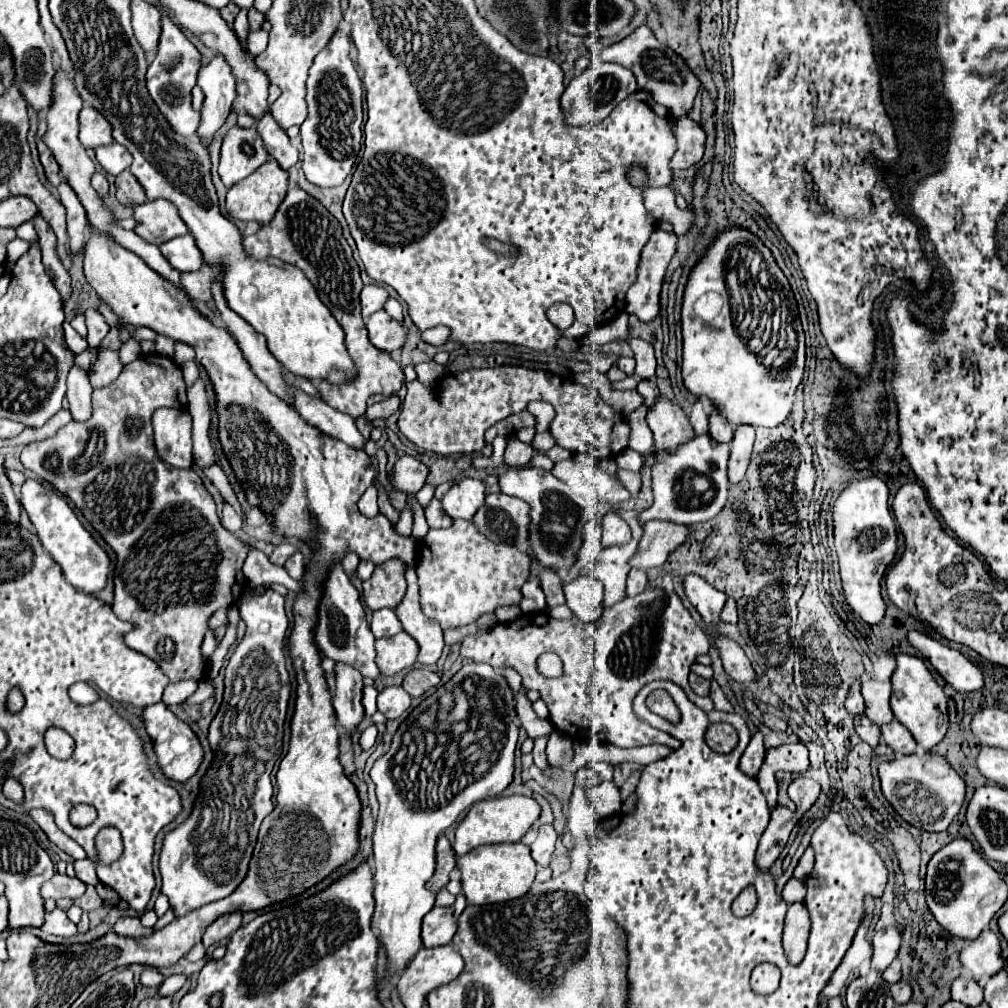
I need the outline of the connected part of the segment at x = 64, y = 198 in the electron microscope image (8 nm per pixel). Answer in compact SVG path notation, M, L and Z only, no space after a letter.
M61 181L57 191L61 197L61 203L67 209L67 231L69 231L69 239L71 239L69 245L73 251L77 251L81 247L83 235L85 235L85 223L87 223L85 209L79 203L79 199L75 197L75 191L67 185L67 181Z

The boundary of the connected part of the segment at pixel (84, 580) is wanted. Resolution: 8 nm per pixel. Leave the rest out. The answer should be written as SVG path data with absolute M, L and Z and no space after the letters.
M27 479L21 487L21 507L27 511L43 549L61 565L65 579L83 593L97 593L103 589L111 569L107 553L97 545L91 533L81 525L73 509L67 505L65 497L55 493L53 489L43 487L43 483L35 479Z

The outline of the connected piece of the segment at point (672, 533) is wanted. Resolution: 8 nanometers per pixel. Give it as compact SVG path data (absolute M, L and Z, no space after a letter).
M647 521L643 527L643 537L639 539L639 549L631 557L629 565L633 569L653 569L667 561L667 555L685 543L689 529L671 521Z

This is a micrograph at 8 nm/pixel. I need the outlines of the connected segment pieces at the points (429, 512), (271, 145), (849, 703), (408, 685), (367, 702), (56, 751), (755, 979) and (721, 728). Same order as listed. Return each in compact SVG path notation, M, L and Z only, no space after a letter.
M433 499L429 503L429 507L425 509L425 517L427 517L429 527L433 527L433 529L445 529L445 527L449 527L453 523L453 519L447 517L447 513L443 511L439 499Z
M271 111L265 113L259 121L257 121L257 131L265 143L267 153L285 169L289 171L297 161L299 161L299 151L291 145L287 133L283 131L283 127L279 127L279 123L275 121L275 117L271 117Z
M855 681L851 687L849 687L849 695L847 695L847 701L845 701L845 709L855 717L855 715L863 715L863 697L861 697L861 691L859 691L859 681Z
M413 669L405 675L401 685L403 685L403 689L407 689L407 693L411 697L419 697L419 695L427 693L431 687L439 685L439 675L433 673L431 669Z
M365 686L363 689L363 707L365 707L365 717L371 717L371 713L377 711L377 696L379 692L373 686Z
M51 727L45 733L45 747L47 747L47 751L49 751L51 757L69 759L71 753L73 753L73 749L75 749L75 741L73 741L73 737L67 731Z
M759 963L751 973L751 989L757 995L769 995L779 985L779 969L771 963Z
M713 723L705 733L705 741L713 751L727 753L737 745L737 731L727 723Z

